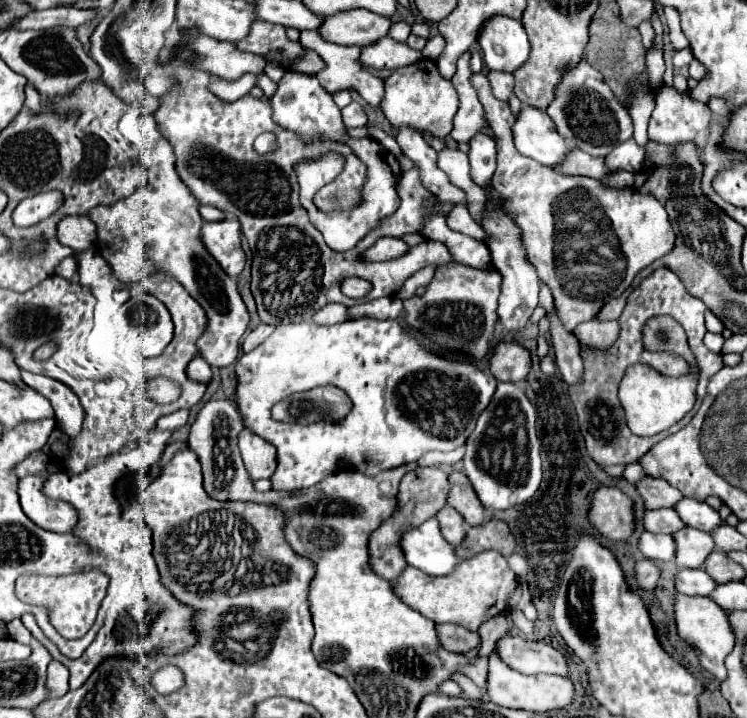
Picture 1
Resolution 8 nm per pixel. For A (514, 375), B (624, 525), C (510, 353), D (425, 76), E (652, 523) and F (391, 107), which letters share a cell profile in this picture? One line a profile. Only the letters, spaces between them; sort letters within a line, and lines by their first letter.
A C
B
D F
E

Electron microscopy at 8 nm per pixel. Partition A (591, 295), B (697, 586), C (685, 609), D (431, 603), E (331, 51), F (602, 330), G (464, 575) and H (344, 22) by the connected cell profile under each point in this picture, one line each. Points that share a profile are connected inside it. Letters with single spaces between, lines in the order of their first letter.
A
B
C
D G
E
F
H

